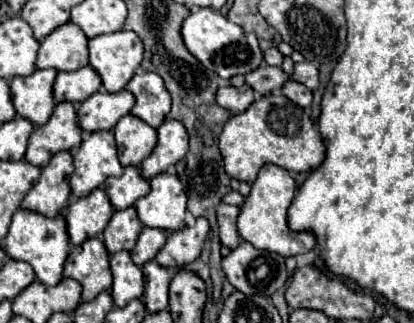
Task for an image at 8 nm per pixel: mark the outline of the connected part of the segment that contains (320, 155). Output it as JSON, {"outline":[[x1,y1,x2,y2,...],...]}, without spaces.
{"outline":[[264,95,244,113,230,117,220,133,220,153,230,177,254,183,262,165,276,163,286,171,312,171,324,161,324,143,304,109,284,95]]}

